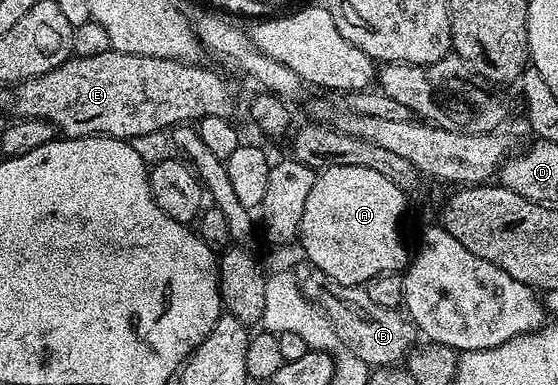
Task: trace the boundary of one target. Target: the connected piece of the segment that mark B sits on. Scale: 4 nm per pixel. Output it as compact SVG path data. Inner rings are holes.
M309 263L295 269L294 276L307 299L317 304L328 317L341 348L352 352L371 367L393 366L401 362L417 344L418 330L409 316L397 308L387 309L374 304L365 286L348 286L333 281Z

